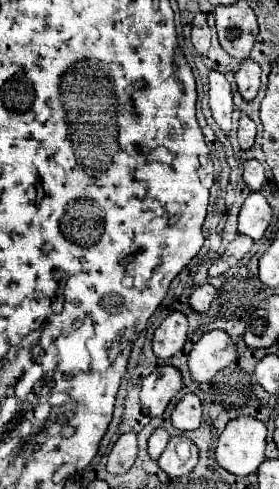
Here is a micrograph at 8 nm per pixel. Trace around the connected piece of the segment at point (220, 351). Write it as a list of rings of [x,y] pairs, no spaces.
[[[212,330],[204,334],[188,356],[190,374],[196,382],[208,382],[218,370],[236,360],[234,340],[224,330]]]

